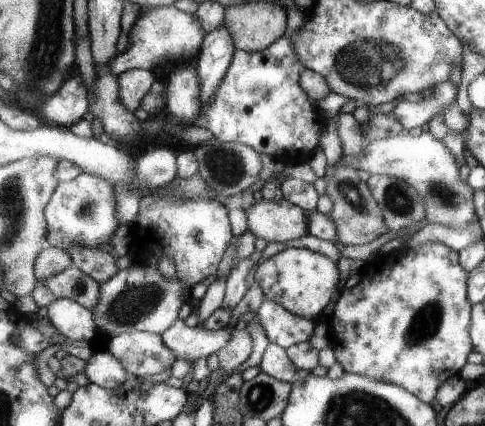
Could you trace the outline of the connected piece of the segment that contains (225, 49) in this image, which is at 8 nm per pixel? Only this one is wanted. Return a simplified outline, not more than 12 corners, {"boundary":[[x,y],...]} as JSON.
{"boundary":[[225,22],[196,59],[202,106],[216,96],[237,49]]}

